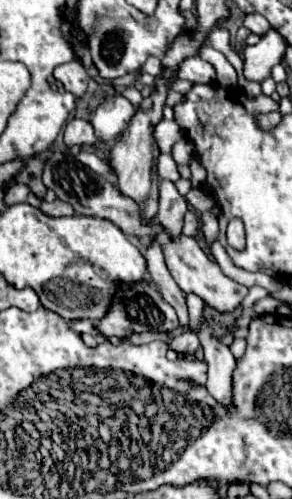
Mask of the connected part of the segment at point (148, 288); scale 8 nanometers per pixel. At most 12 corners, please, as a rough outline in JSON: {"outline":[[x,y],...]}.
{"outline":[[148,281],[116,283],[104,337],[174,331],[176,311]]}

